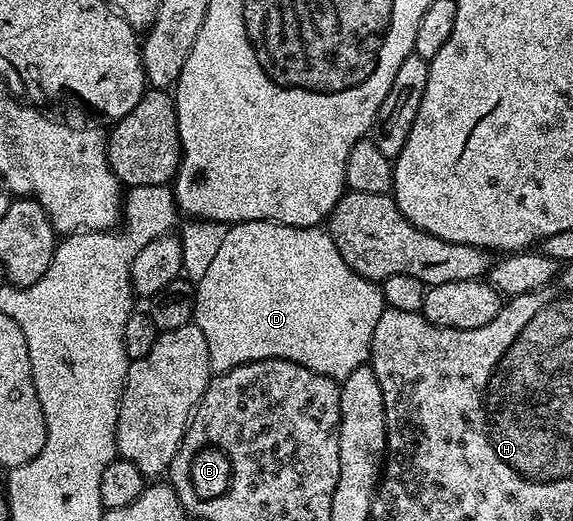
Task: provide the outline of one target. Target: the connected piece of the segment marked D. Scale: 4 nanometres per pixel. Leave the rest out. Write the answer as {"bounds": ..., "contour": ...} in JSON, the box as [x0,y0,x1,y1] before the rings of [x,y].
{"bounds":[193,219,384,381],"contour":[[[266,219],[265,221],[233,223],[228,226],[217,257],[210,263],[205,275],[197,281],[193,321],[199,326],[201,333],[205,333],[205,345],[209,345],[209,361],[212,372],[222,373],[262,359],[288,359],[313,373],[328,375],[330,379],[342,381],[349,377],[349,373],[353,373],[353,369],[364,366],[370,360],[373,329],[377,325],[377,317],[381,317],[384,309],[382,286],[374,279],[361,277],[353,269],[349,269],[349,265],[345,265],[345,257],[341,257],[341,253],[337,253],[337,245],[333,245],[333,239],[326,229],[290,227],[280,223],[270,223]]]}

